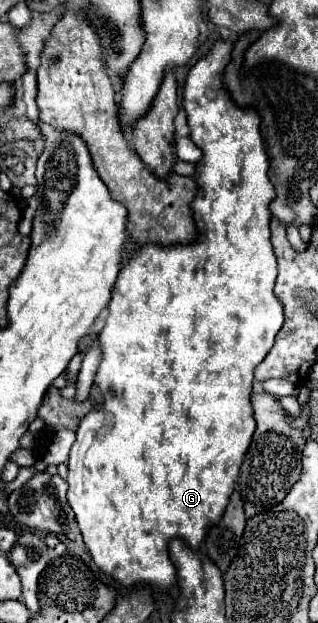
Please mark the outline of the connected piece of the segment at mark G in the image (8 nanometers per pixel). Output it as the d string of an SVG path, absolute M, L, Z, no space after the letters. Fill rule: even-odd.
M219 39L211 47L211 51L199 59L187 73L185 79L185 93L183 93L183 109L187 113L189 123L189 137L191 141L203 151L203 157L197 161L197 185L199 197L191 203L191 211L197 225L197 239L191 245L175 245L175 249L159 249L159 245L147 245L147 249L135 249L131 259L121 267L119 277L113 285L113 297L109 301L109 315L105 319L105 327L97 333L97 341L101 347L101 363L95 373L95 385L103 395L103 403L99 409L91 409L79 423L77 441L69 453L69 491L67 499L77 517L79 529L83 533L85 545L95 561L95 565L117 583L129 587L133 583L149 583L157 587L171 587L175 585L175 567L169 559L167 545L171 539L181 537L189 547L199 547L205 539L207 527L217 523L229 503L233 493L239 467L243 463L243 455L251 443L251 433L255 431L256 422L251 409L251 383L255 367L265 359L269 349L273 347L273 339L277 331L283 327L283 305L273 293L275 277L277 277L277 259L273 253L273 245L269 241L269 221L271 221L271 197L275 197L275 189L271 189L271 181L267 181L267 153L259 133L259 115L253 109L241 109L235 101L227 95L223 87L223 69L231 59L233 41Z

